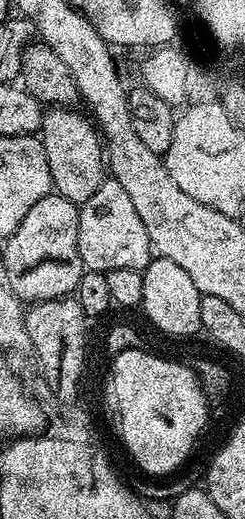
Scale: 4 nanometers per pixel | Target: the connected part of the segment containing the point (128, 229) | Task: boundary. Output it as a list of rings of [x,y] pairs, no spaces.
[[[105,178],[95,194],[79,208],[79,258],[82,269],[91,272],[110,272],[135,268],[144,270],[151,259],[147,229],[131,203],[127,190],[112,178]]]

